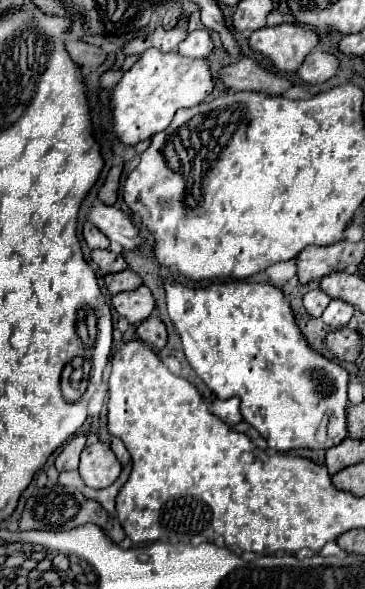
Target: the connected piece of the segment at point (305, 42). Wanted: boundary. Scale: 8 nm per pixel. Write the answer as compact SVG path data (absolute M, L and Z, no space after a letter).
M283 23L277 27L257 29L251 35L249 45L269 57L277 71L289 73L297 71L307 53L319 45L319 33L297 23Z

